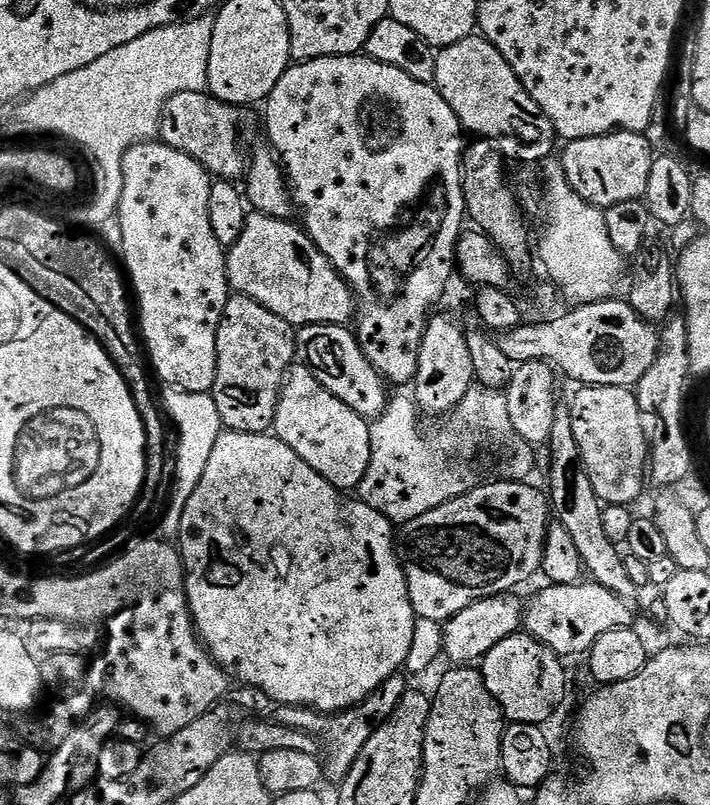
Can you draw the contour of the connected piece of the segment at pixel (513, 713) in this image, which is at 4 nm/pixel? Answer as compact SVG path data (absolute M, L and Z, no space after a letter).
M523 631L515 632L513 636L502 638L502 642L498 642L498 646L494 646L490 654L484 656L484 685L500 703L500 709L511 723L544 726L568 692L568 676L564 673L564 664L565 661L540 640Z

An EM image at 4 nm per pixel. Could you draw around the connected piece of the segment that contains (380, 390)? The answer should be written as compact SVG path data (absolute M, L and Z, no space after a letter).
M309 324L299 329L298 340L303 355L304 352L308 355L307 363L320 377L326 390L330 390L330 394L346 402L346 406L350 406L350 410L354 410L359 416L378 418L390 403L390 395L384 389L386 381L365 354L357 333L350 329L343 324Z

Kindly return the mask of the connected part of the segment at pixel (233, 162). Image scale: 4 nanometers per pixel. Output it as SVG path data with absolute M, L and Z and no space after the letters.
M207 90L203 92L179 91L178 94L172 95L164 104L164 115L161 119L161 139L163 141L166 141L166 143L169 144L171 148L178 149L180 152L188 153L193 156L193 158L196 159L196 161L198 161L201 166L208 169L209 173L211 173L213 177L222 180L230 180L233 182L239 181L239 176L241 179L241 177L243 177L245 173L247 173L250 164L249 161L246 159L246 152L244 156L244 144L242 141L240 141L240 116L236 112L239 111L237 111L237 109L233 107L233 105L222 102L218 97L212 95L212 93Z

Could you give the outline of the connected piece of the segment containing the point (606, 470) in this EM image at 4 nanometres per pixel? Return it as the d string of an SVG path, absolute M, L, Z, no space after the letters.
M597 384L591 386L584 386L579 389L580 393L570 400L572 406L572 421L574 422L574 438L578 438L578 450L582 450L582 462L586 466L586 470L592 479L594 490L598 494L598 498L605 505L611 506L614 504L622 504L625 506L635 505L635 500L639 498L644 492L644 480L646 484L646 473L650 468L650 436L646 431L644 432L644 416L640 413L642 408L641 401L636 399L635 391L632 388L619 388L618 386L598 386Z

